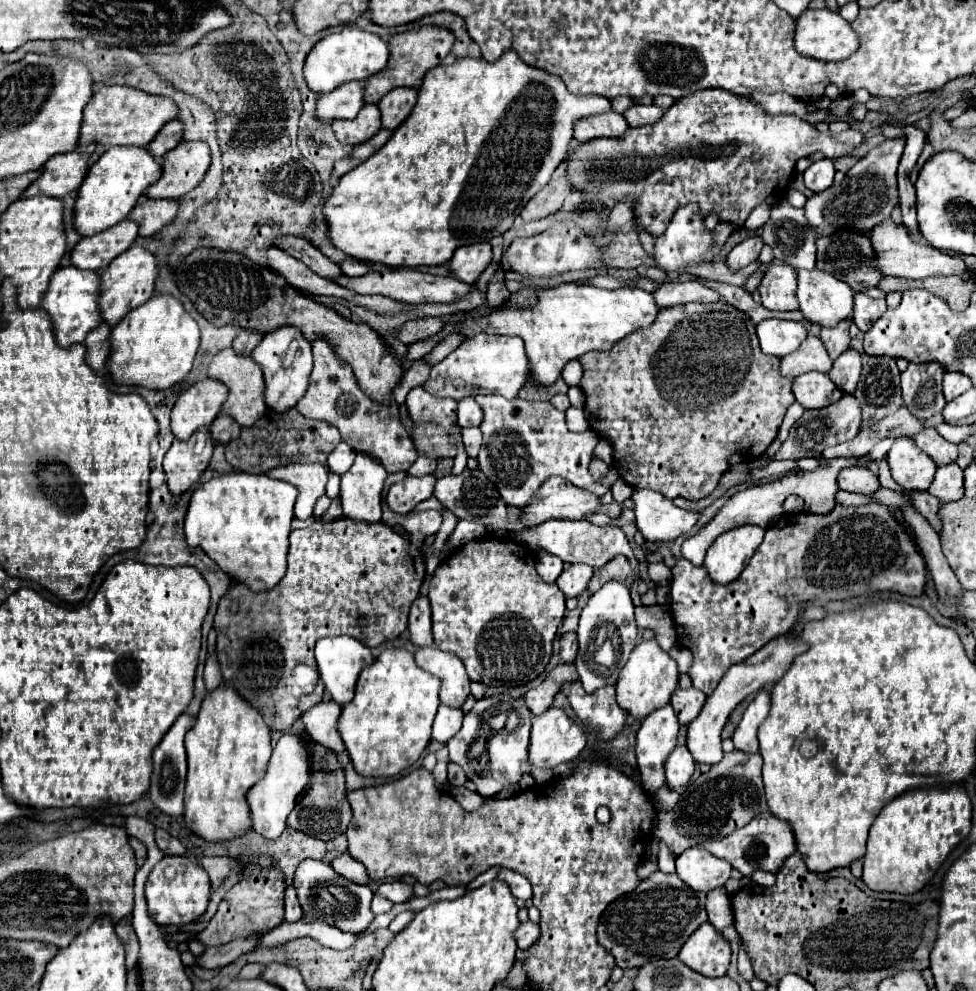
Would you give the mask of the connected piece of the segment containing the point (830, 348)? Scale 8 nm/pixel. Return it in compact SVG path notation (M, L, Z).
M847 319L847 321L841 321L833 329L827 329L827 327L821 329L821 341L823 341L823 345L825 345L831 359L837 359L849 347L849 341L851 341L849 327L851 327L851 323L853 321Z

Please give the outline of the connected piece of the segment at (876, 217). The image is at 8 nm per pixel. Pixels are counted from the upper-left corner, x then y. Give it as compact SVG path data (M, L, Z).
M905 137L887 139L883 145L871 149L857 165L845 175L843 183L831 185L831 189L815 193L805 203L805 217L817 235L833 233L833 227L853 227L857 231L871 231L877 223L891 215L897 199L897 165L905 147Z

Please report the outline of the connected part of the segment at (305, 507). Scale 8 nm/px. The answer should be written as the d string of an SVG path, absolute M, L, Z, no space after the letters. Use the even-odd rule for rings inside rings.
M291 463L275 467L267 475L297 487L299 497L295 503L295 517L309 519L313 517L313 507L317 499L325 495L325 485L329 481L329 467L319 463Z

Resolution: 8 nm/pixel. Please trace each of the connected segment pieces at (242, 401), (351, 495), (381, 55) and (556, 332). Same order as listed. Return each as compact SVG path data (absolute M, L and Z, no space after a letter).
M223 349L221 353L217 353L213 357L213 361L209 365L209 377L217 379L229 387L229 397L223 405L223 413L231 415L239 425L249 427L267 411L263 371L259 369L259 365L251 357L243 357L243 355L235 353L233 349Z
M357 453L355 463L341 475L343 515L355 521L381 521L381 493L389 473L375 457Z
M343 25L341 33L331 33L321 39L305 61L305 79L309 89L315 93L329 93L339 85L353 81L353 79L369 79L371 75L385 69L389 61L389 45L377 35L363 31L355 25Z
M563 283L555 289L541 289L539 303L533 307L501 307L487 317L461 321L457 329L465 337L471 337L473 331L519 335L525 341L525 351L531 363L531 379L541 385L551 385L561 375L567 361L577 359L587 351L611 349L613 343L635 329L649 327L659 311L661 307L655 303L653 295L637 287L619 287L609 291L591 285Z

